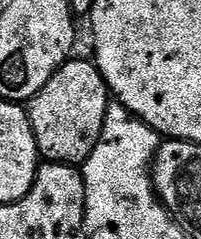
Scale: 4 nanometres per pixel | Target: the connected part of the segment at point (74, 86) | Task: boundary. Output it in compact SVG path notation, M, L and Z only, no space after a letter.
M78 56L72 57L58 72L51 77L49 84L37 92L25 109L29 116L29 124L33 128L33 136L37 140L40 159L49 162L66 162L68 166L78 167L87 161L87 157L97 148L97 140L103 134L103 125L109 105L109 91L101 72L95 67L94 61Z

